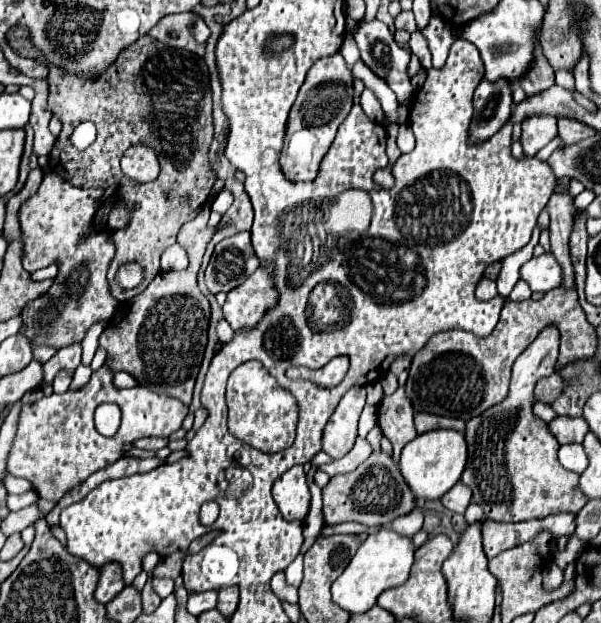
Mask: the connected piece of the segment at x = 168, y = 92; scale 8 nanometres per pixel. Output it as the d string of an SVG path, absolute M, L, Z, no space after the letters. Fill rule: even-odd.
M142 36L138 42L128 46L108 68L108 72L102 74L96 82L64 74L56 66L52 66L52 76L46 80L48 110L62 122L62 132L50 152L50 170L60 172L64 180L78 188L106 190L108 186L116 186L118 200L124 200L130 214L130 222L122 234L102 226L102 230L108 232L108 238L116 244L116 256L108 268L110 292L116 300L126 302L140 294L146 284L160 272L160 254L164 248L176 242L176 234L182 224L200 212L212 184L216 182L216 174L208 162L208 146L214 132L208 68L200 56L188 50L178 50L150 36ZM84 120L98 122L98 136L88 150L80 152L70 146L70 134L72 128ZM134 144L144 144L156 150L158 162L162 166L156 180L146 184L132 184L124 178L120 160L122 154ZM186 194L190 194L192 200L190 204L182 206ZM136 204L140 204L140 208L136 208L132 214L132 206ZM126 262L138 262L144 270L144 280L140 286L124 292L114 282L114 274L118 266Z

